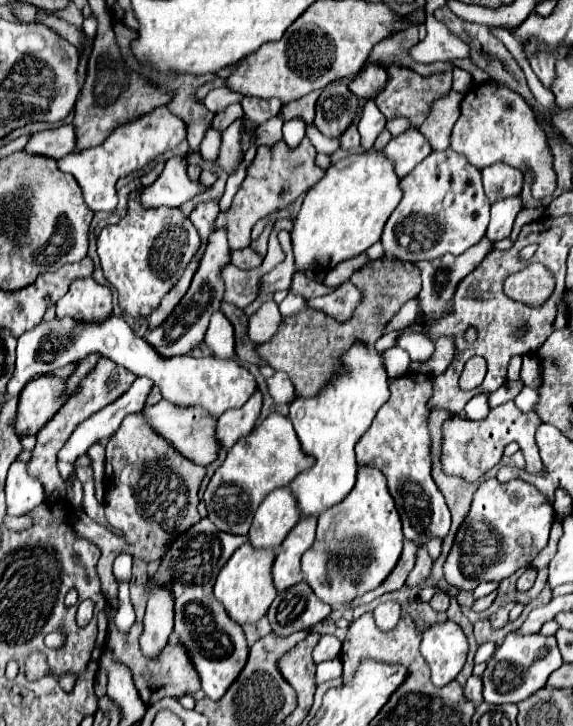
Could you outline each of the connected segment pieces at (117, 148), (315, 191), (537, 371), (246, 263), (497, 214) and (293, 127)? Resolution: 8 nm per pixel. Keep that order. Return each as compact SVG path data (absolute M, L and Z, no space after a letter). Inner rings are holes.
M159 107L153 113L143 115L133 123L117 127L103 145L81 151L77 155L69 153L67 157L61 157L57 165L63 173L71 173L73 177L77 177L77 183L83 189L85 203L89 205L91 211L113 213L117 207L117 191L115 191L117 179L145 167L149 161L157 159L163 151L175 149L185 139L185 135L187 135L185 123L179 117L175 117L167 107Z
M371 149L331 165L323 179L309 189L291 231L297 269L305 273L309 265L321 265L327 271L345 259L365 253L381 239L383 225L399 205L401 193L399 177L383 151Z
M523 355L521 378L524 385L538 389L541 385L541 366L536 356Z
M241 249L241 251L233 251L231 253L231 263L239 269L255 269L261 265L261 255L257 255L257 251L253 249Z
M515 195L515 197L507 197L503 201L497 201L491 205L491 223L489 223L489 229L487 229L487 237L495 243L499 239L507 239L511 229L513 229L513 223L515 223L515 217L517 213L521 211L521 197Z
M299 119L287 121L283 125L283 141L289 149L295 149L295 145L299 145L299 141L305 137L305 123Z

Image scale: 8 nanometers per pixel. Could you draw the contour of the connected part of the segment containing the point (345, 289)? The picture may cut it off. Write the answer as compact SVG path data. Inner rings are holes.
M345 281L333 293L323 295L323 297L315 297L315 299L309 299L307 305L311 309L315 309L315 311L321 311L321 313L337 319L337 321L347 321L353 315L355 305L359 305L361 297L363 295L359 293L359 289L351 281Z

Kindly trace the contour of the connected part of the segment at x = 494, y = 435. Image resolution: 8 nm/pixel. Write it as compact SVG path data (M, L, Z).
M493 409L483 421L471 421L461 417L451 417L443 423L443 471L447 475L465 477L469 483L479 481L481 475L485 475L493 465L499 463L503 457L505 445L511 441L517 441L525 459L527 459L527 471L539 473L543 469L539 449L535 443L535 431L541 425L539 419L533 419L531 413L523 413L519 409Z

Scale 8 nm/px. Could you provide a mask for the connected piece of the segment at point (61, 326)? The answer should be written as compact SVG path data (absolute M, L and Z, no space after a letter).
M111 315L103 323L87 323L77 321L71 317L53 317L51 321L41 321L35 329L23 333L17 343L17 365L13 379L7 385L7 401L13 397L19 397L23 385L31 381L33 377L51 373L57 367L65 367L71 363L79 363L87 359L89 355L99 355L105 359L111 359L113 363L129 369L135 375L145 375L155 381L155 385L161 389L163 399L177 405L201 405L205 407L213 417L221 417L227 409L241 407L255 391L257 381L255 377L235 361L225 361L217 357L171 357L163 359L157 355L151 345L147 345L145 339L137 337L131 327L123 321L123 317Z

